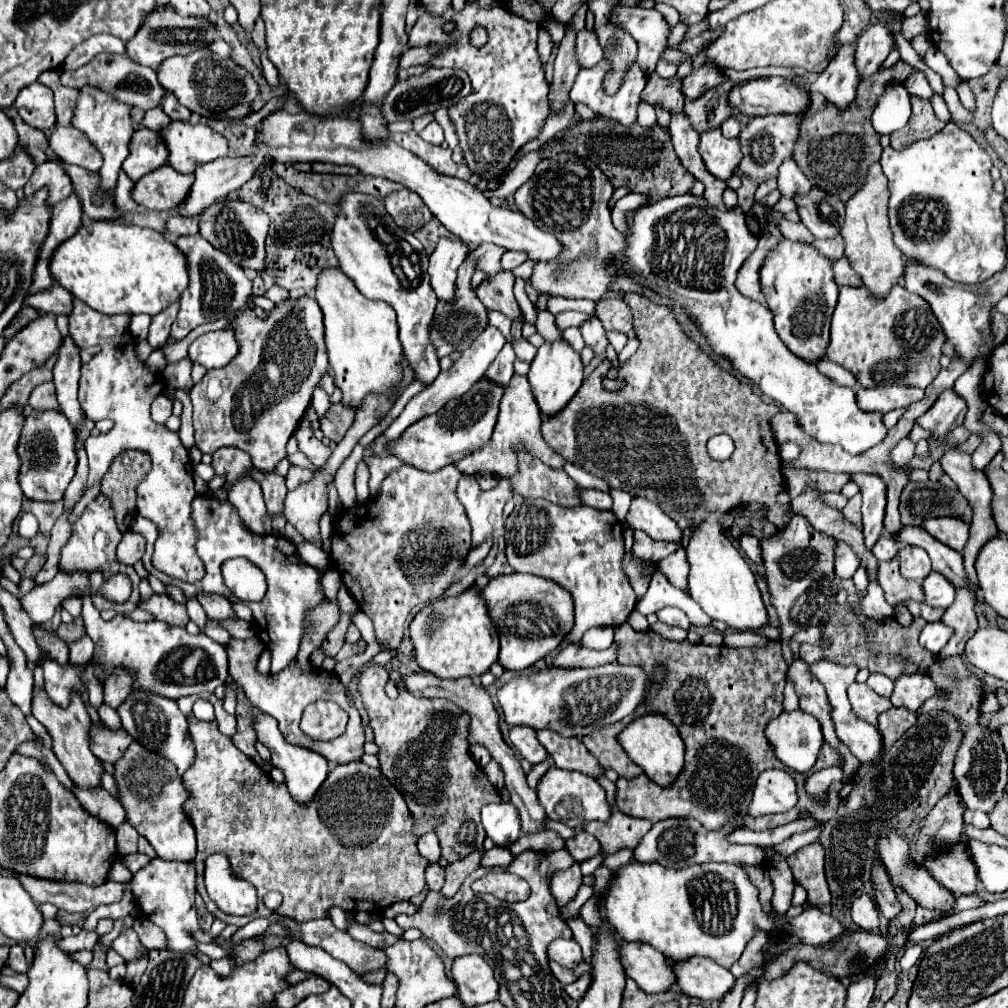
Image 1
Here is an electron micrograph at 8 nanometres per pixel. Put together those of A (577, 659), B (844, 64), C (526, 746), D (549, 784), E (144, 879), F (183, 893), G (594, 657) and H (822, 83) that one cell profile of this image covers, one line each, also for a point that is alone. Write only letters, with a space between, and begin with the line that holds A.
A G
B H
C
D
E F

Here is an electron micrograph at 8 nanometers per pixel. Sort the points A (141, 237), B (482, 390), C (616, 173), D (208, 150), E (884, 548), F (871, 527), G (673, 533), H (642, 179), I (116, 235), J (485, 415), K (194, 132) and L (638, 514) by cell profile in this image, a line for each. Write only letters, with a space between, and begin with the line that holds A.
A I
B J
C H
D K
E
F
G L

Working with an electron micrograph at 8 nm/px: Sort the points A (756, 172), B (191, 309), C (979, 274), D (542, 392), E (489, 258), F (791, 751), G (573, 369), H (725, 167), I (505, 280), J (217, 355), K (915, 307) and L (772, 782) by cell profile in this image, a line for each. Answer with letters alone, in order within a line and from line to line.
A
B
C
D G
E
F
H
I
J
K
L

